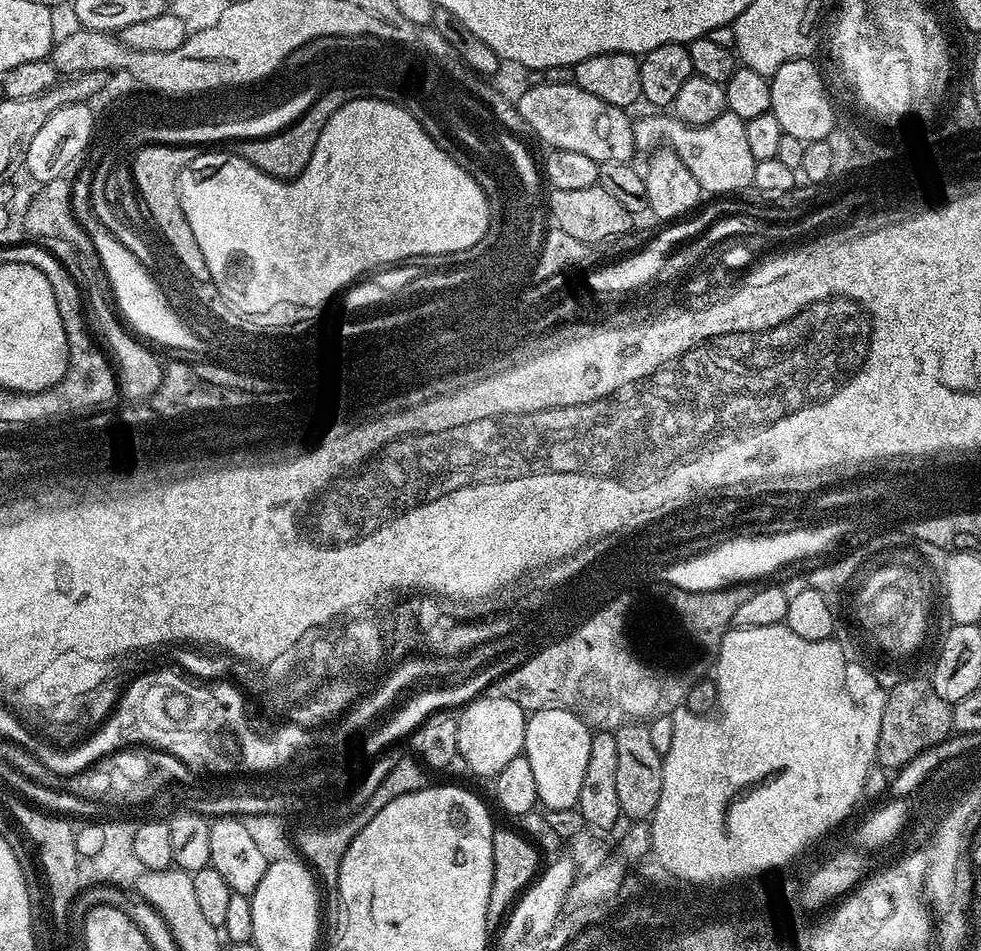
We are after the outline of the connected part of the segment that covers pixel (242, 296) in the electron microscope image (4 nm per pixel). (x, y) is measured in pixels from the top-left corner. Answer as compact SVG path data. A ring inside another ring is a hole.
M357 98L346 102L346 106L342 106L342 110L338 110L338 114L330 118L330 122L326 122L326 130L322 130L318 138L318 146L314 146L314 154L310 154L310 162L306 170L302 170L302 174L294 180L279 180L258 170L258 166L250 166L250 162L246 162L246 158L242 158L239 151L208 151L212 150L201 151L180 171L176 193L180 195L182 214L186 214L186 222L190 230L194 230L194 238L202 250L202 258L206 258L208 279L216 285L236 311L247 317L263 317L263 312L268 312L279 304L301 304L304 308L316 308L324 303L327 305L333 297L343 293L345 289L373 270L411 261L408 260L411 256L446 258L452 252L470 250L476 242L481 242L482 236L490 226L491 210L488 205L487 191L478 187L470 176L464 176L464 173L460 172L450 160L445 160L443 150L423 129L416 117L412 116L407 108L391 100Z

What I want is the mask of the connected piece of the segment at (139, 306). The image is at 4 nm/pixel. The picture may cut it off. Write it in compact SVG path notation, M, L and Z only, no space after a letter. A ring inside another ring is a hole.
M90 164L77 167L78 172L72 176L71 210L79 225L86 230L91 240L92 249L102 262L105 279L112 290L113 301L125 320L125 323L139 336L147 341L154 341L162 346L172 348L174 352L183 351L182 342L190 342L197 335L192 328L188 329L181 316L170 304L163 289L165 287L148 272L149 267L130 253L116 235L108 230L98 219L92 202L92 182L95 167Z

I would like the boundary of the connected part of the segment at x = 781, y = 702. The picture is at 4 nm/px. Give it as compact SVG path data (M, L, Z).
M788 625L750 626L749 628L729 628L719 637L714 676L716 676L715 703L719 707L716 716L692 714L687 707L677 708L671 713L674 722L674 738L671 740L672 753L668 756L664 774L664 793L660 800L660 809L654 810L650 817L652 830L652 849L660 865L679 873L680 882L689 882L702 886L705 880L732 878L743 882L749 872L757 872L771 864L781 865L797 851L807 840L824 833L825 829L848 810L848 805L856 798L860 782L868 761L872 759L873 745L876 743L876 731L879 728L880 711L883 708L885 685L875 680L875 675L857 667L847 666L846 654L841 645L830 640L807 640L798 638Z

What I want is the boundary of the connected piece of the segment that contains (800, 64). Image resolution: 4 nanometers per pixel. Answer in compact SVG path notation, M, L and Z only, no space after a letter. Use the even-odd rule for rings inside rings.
M811 59L789 60L770 78L772 86L772 113L778 118L785 136L805 142L827 140L835 128L833 112L828 112L831 99L821 69L812 65Z

